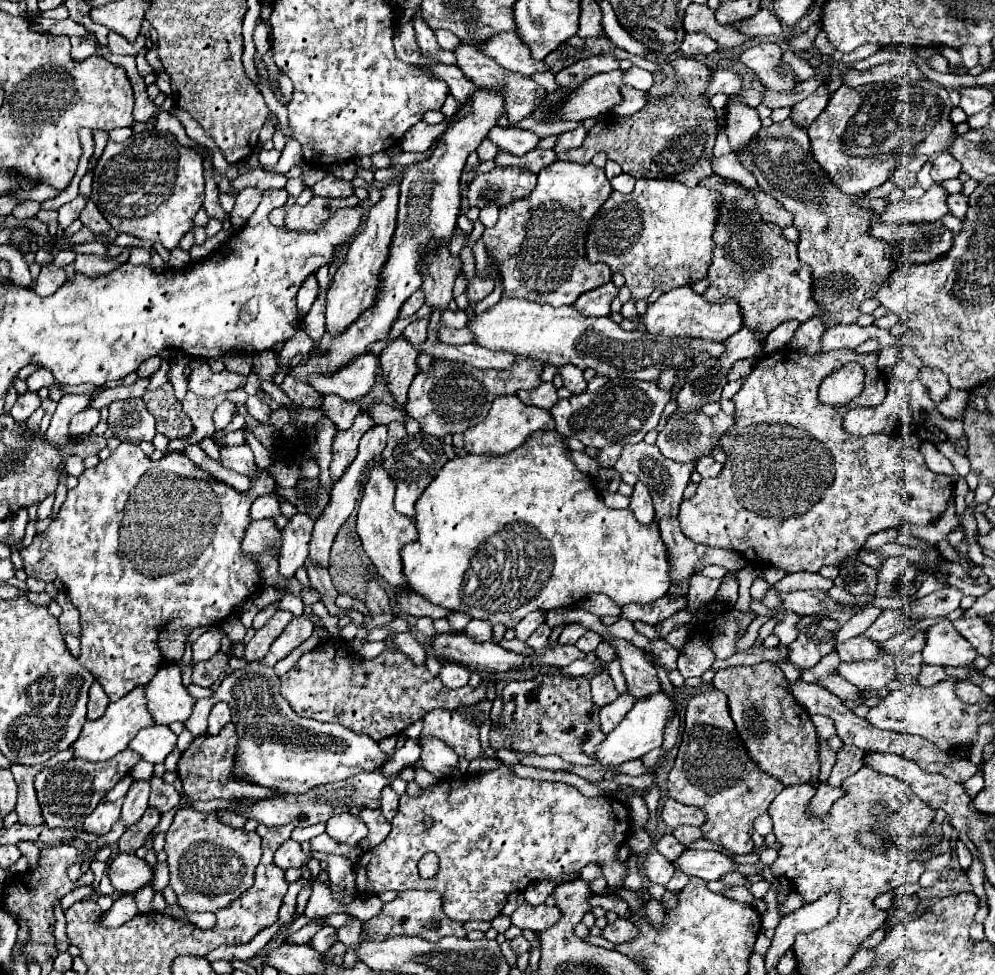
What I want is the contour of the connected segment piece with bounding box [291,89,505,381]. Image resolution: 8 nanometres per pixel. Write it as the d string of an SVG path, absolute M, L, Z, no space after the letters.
M477 89L471 101L463 107L463 113L457 113L451 119L451 127L439 137L439 147L433 151L433 155L421 163L407 167L407 171L403 173L403 181L399 183L401 195L397 229L389 261L385 263L385 269L381 273L383 285L379 299L371 309L367 309L361 315L361 319L357 319L345 333L341 333L341 337L329 337L329 333L325 333L321 339L319 353L313 355L313 361L303 361L299 367L291 369L291 375L295 379L305 381L305 377L313 373L313 369L337 369L337 365L345 365L345 361L351 361L353 357L365 353L367 345L383 339L389 333L401 305L407 297L411 297L413 291L421 287L423 281L417 269L417 257L421 257L417 253L417 245L421 245L421 241L429 241L429 237L445 237L447 241L451 239L459 215L459 177L465 167L465 161L469 153L479 147L479 143L485 139L485 135L503 111L505 107L501 101L501 93Z

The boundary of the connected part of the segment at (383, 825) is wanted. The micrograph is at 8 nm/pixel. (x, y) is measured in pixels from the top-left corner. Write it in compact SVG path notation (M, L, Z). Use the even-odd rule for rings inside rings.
M363 809L363 811L359 813L359 817L361 817L361 821L367 825L367 829L369 829L369 835L367 835L365 841L361 843L361 849L363 849L363 851L373 849L373 847L377 847L379 843L383 843L383 841L387 839L387 835L389 835L389 831L391 831L391 823L381 815L379 809L375 809L375 811Z

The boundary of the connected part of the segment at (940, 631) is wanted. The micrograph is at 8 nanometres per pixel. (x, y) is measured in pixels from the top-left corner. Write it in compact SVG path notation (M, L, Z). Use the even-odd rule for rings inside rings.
M949 619L925 631L923 661L929 665L967 667L975 661L977 655L979 653L973 649L973 645L965 641L965 637L955 633Z

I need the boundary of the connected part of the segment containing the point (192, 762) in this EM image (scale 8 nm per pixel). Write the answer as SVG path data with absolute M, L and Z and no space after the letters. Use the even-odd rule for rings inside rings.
M229 723L217 737L197 737L191 747L181 755L179 759L179 779L183 783L183 795L193 799L193 801L209 801L209 799L235 799L235 801L245 801L245 803L257 803L263 799L273 799L277 797L277 791L267 789L267 787L257 787L255 783L247 779L233 777L233 765L235 765L235 753L237 753L237 733L235 725Z

